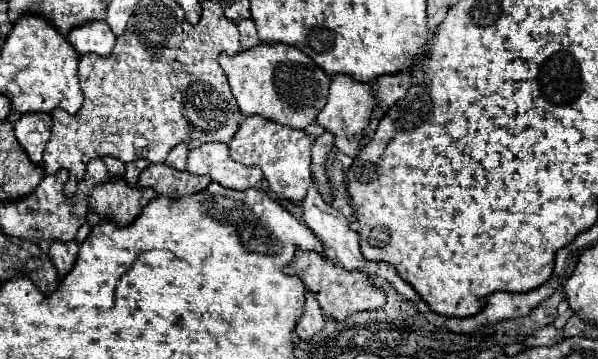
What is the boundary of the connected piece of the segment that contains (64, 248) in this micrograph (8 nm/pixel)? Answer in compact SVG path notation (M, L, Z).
M74 241L72 243L52 243L48 255L50 255L54 267L58 269L60 279L62 279L74 267L74 261L76 261L76 255L78 255L78 245Z

